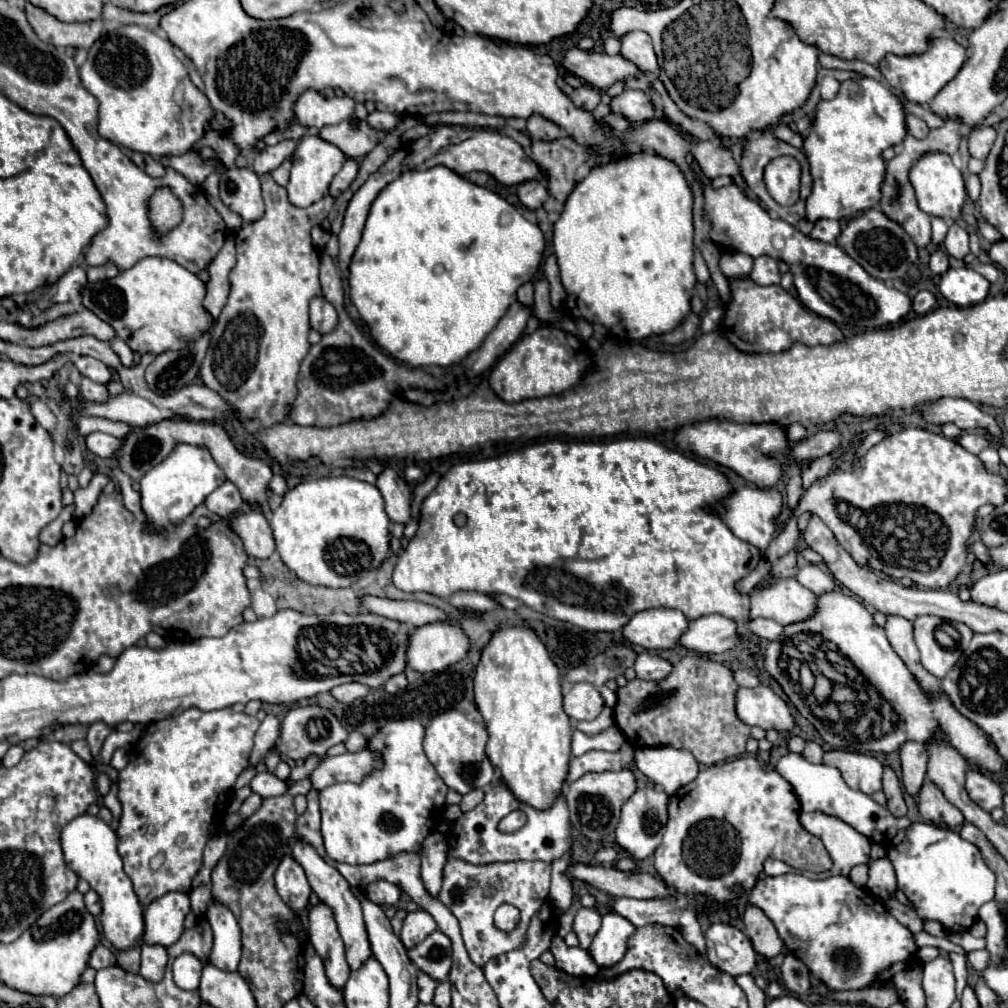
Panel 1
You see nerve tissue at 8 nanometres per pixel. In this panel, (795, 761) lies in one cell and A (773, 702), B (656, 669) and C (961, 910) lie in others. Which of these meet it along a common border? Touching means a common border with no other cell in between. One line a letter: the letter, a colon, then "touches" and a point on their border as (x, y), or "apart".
A: apart
B: apart
C: touches (897, 833)

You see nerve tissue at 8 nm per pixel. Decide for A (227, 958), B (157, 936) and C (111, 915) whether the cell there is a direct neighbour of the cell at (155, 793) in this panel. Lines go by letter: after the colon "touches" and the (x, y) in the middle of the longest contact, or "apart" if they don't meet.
A: touches (207, 907)
B: touches (170, 892)
C: touches (123, 868)

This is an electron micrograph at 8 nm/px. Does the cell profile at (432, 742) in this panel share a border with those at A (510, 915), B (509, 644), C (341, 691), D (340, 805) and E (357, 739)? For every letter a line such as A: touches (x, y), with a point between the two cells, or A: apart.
A: apart
B: touches (485, 751)
C: apart
D: touches (431, 762)
E: apart

